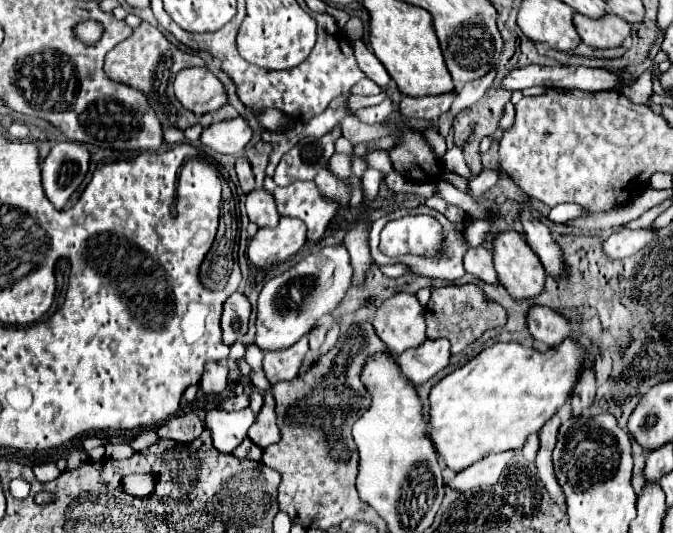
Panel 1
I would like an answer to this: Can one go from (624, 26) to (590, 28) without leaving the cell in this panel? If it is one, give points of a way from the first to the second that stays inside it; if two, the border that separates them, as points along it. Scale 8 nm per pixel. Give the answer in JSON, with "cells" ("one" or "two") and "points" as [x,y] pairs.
{"cells":"one","points":[[607,23]]}

